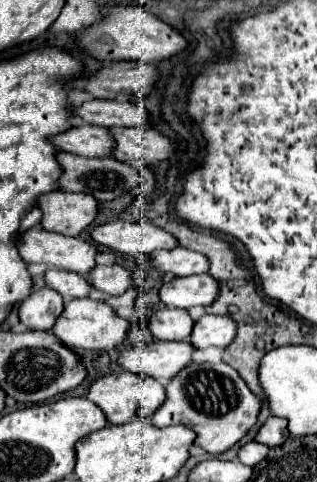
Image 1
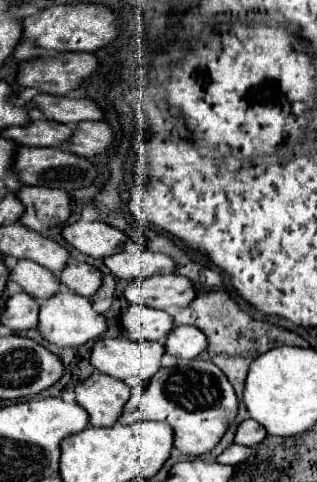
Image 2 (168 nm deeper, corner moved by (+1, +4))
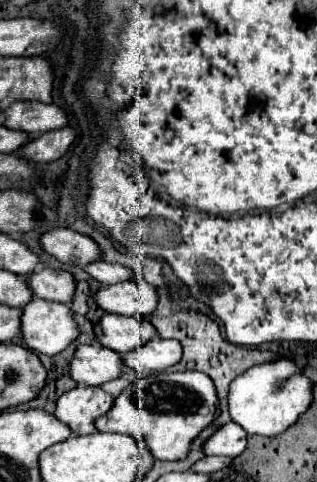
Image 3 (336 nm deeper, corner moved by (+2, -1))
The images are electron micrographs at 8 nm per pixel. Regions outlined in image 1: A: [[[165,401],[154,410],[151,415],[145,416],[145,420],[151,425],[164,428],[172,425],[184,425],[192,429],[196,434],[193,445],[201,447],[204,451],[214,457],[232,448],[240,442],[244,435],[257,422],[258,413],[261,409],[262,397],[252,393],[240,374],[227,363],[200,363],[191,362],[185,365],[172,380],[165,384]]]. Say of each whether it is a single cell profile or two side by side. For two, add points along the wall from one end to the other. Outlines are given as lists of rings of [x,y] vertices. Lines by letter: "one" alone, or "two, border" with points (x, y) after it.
A: one

